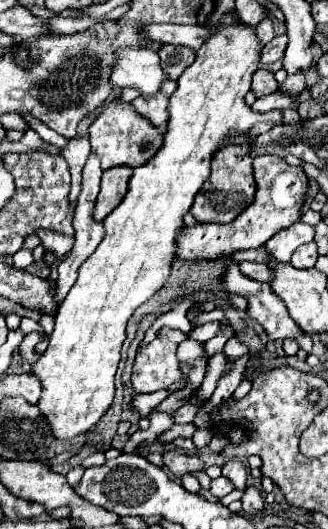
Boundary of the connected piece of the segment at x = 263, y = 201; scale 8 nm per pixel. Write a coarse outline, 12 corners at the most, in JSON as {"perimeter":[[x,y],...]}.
{"perimeter":[[253,159],[253,203],[231,223],[183,227],[177,259],[265,245],[301,217],[307,175]]}

